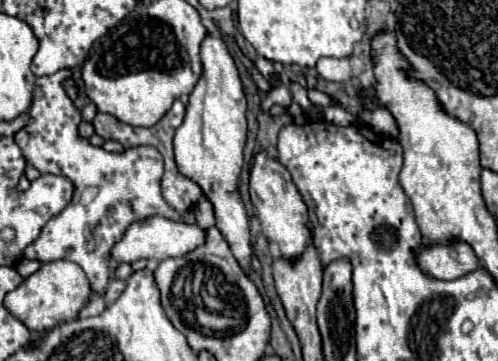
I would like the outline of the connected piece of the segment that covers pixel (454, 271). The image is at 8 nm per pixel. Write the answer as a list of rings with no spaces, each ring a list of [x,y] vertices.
[[[459,241],[447,247],[439,243],[429,243],[429,247],[417,251],[417,261],[427,275],[445,281],[459,279],[479,267],[479,261],[471,247]]]

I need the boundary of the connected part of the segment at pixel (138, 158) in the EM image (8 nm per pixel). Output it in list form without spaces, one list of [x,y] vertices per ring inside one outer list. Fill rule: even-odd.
[[[59,69],[57,73],[35,81],[29,123],[15,133],[15,143],[21,147],[29,165],[41,174],[65,175],[75,185],[75,195],[67,209],[41,229],[39,237],[25,247],[23,255],[25,259],[41,263],[55,259],[75,261],[91,283],[91,295],[101,295],[109,283],[111,249],[123,237],[127,225],[153,215],[177,221],[179,213],[169,207],[161,195],[163,157],[155,147],[107,153],[103,147],[95,147],[79,135],[81,111],[61,87],[71,73],[71,69]]]

